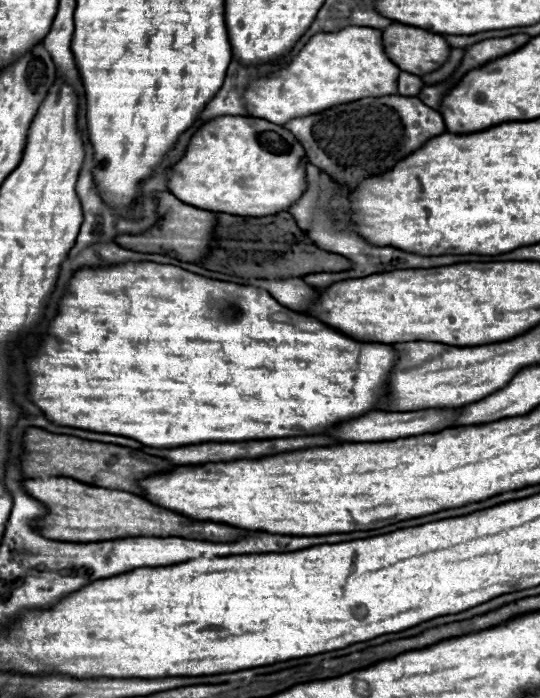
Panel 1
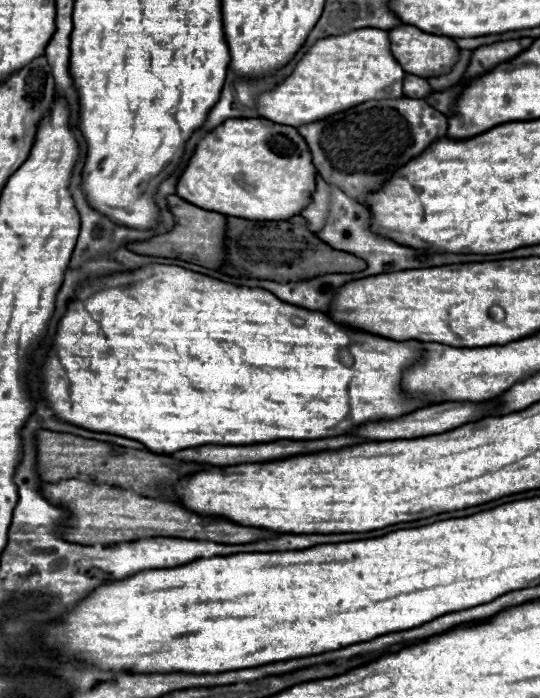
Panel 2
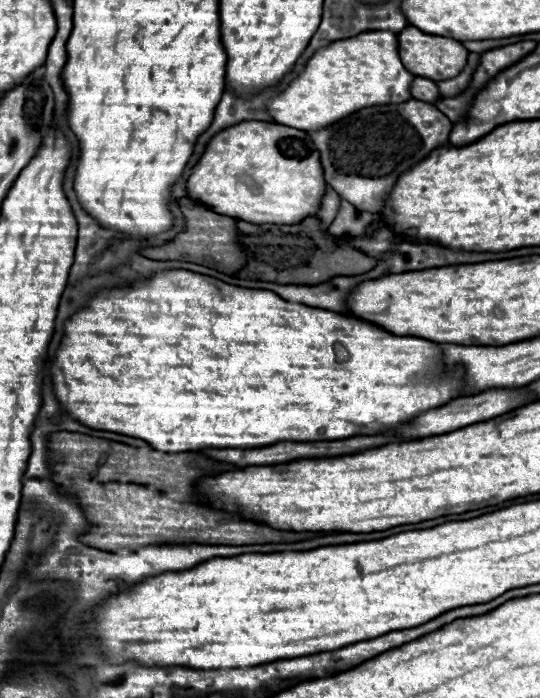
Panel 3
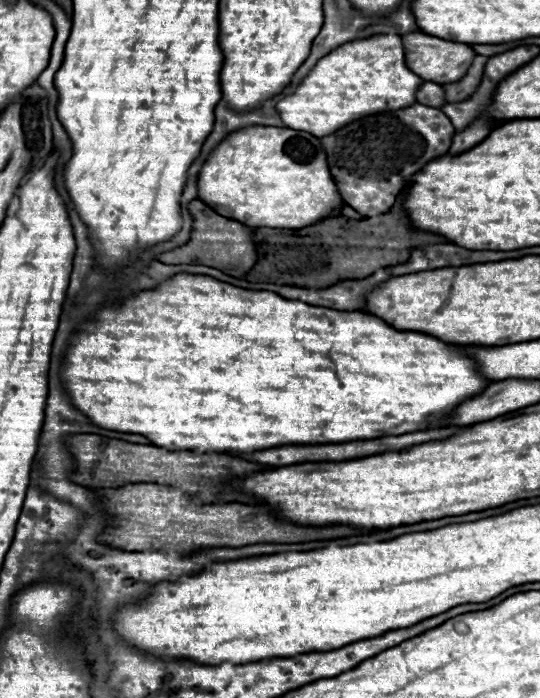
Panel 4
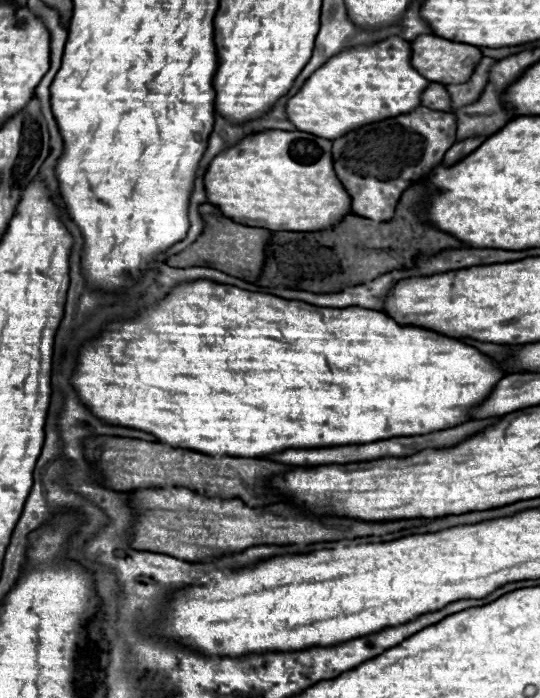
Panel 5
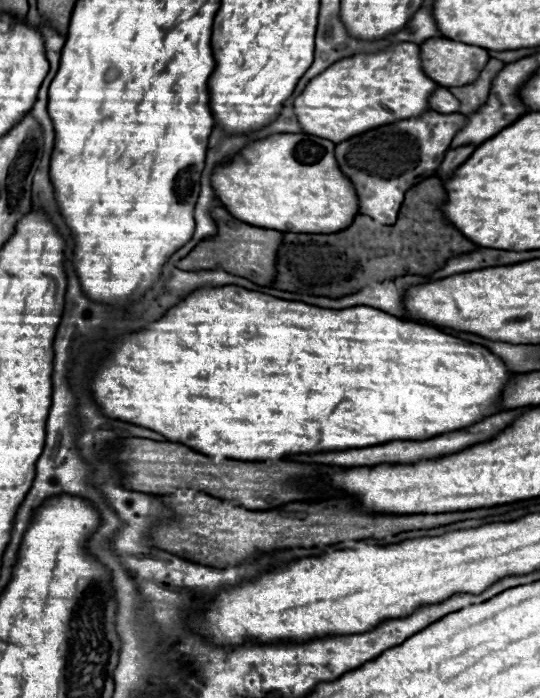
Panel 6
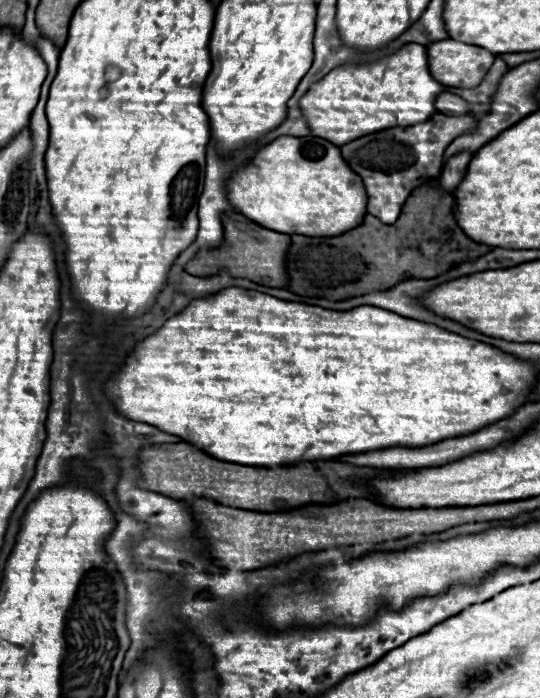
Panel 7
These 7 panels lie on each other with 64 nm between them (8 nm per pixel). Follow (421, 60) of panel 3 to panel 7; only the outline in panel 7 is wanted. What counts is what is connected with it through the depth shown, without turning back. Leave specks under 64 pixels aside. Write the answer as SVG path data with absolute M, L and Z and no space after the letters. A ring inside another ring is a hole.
M450 38L448 42L434 42L426 48L430 72L444 86L476 88L496 60L494 54L480 46L462 44Z

